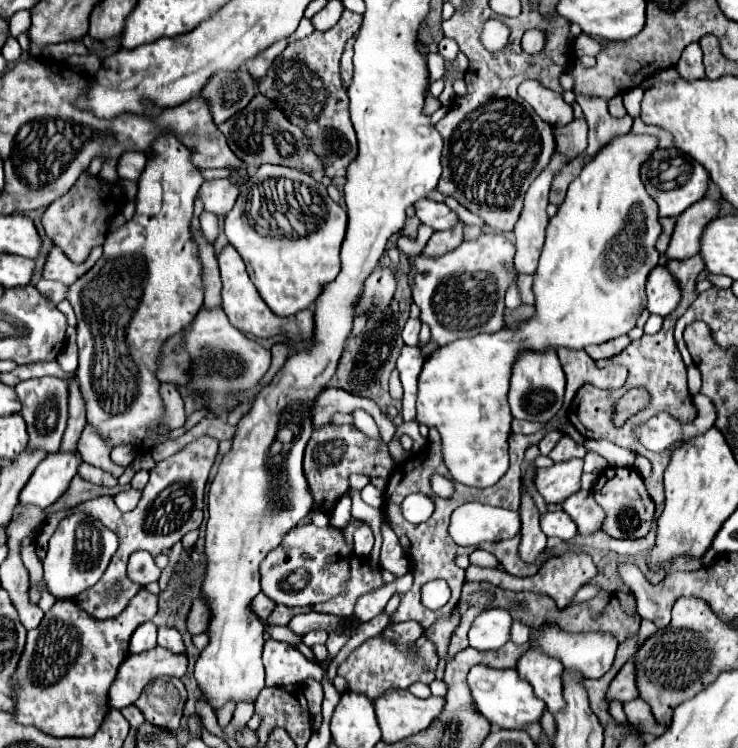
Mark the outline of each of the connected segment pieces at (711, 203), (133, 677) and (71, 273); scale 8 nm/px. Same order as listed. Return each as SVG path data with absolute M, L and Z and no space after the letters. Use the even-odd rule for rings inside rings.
M712 198L700 200L700 204L692 204L684 216L678 216L672 242L664 252L666 260L686 260L700 252L700 236L710 220L718 216L718 202Z
M156 646L142 654L130 654L118 668L118 676L110 686L110 706L122 710L134 704L144 686L160 676L182 678L186 674L186 654L168 652Z
M96 246L92 248L88 260L84 264L72 264L62 252L60 248L52 248L48 258L46 258L46 264L44 264L44 270L42 270L42 278L46 280L58 280L62 284L74 284L84 272L88 272L94 262L102 256L102 246Z

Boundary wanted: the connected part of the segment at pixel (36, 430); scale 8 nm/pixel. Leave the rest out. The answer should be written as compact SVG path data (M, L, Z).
M30 378L20 382L16 388L18 400L22 404L22 416L28 426L28 452L44 450L44 452L58 452L60 440L68 420L68 388L66 382L60 378Z

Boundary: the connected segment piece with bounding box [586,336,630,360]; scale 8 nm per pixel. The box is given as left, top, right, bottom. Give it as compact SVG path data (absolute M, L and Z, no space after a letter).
M618 336L616 340L608 340L604 344L596 344L596 346L588 346L586 352L592 360L600 360L600 358L612 358L616 354L620 354L626 346L630 344L628 336Z

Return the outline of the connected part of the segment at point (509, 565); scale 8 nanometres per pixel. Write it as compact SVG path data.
M516 535L509 540L502 540L500 542L484 542L482 548L486 548L488 552L492 552L506 568L506 572L514 574L514 576L532 576L540 566L542 566L542 556L540 560L536 560L532 566L524 564L518 558L518 548L520 544L520 535Z

